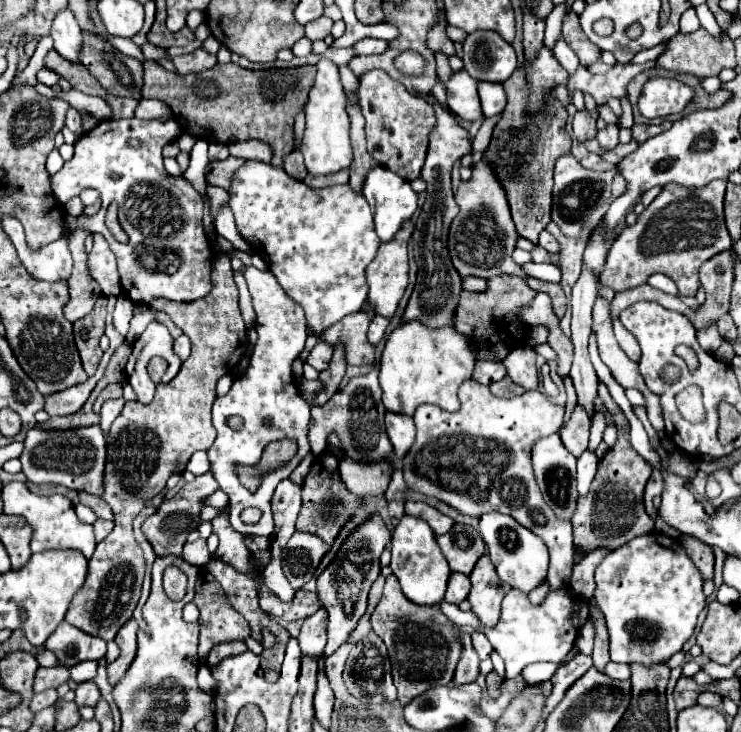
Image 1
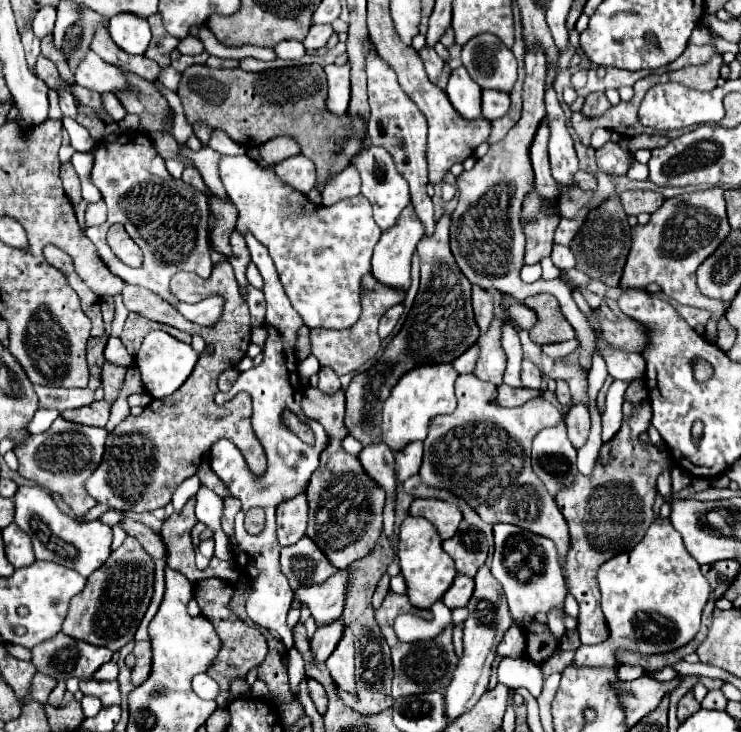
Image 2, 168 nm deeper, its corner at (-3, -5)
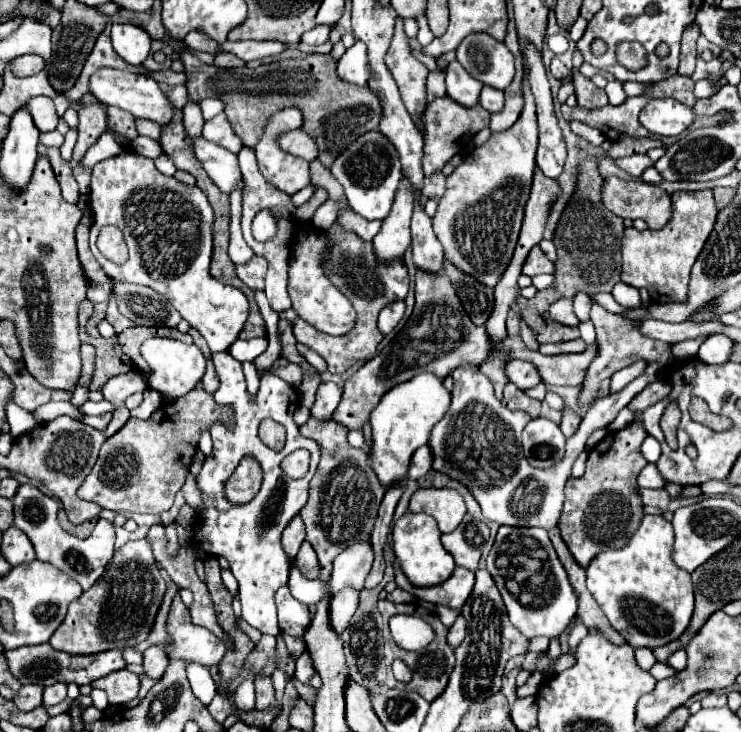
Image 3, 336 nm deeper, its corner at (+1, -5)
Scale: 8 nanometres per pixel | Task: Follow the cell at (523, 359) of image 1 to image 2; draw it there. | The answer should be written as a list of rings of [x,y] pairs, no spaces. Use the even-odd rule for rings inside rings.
[[[523,360],[521,380],[523,380],[525,388],[539,388],[539,386],[541,386],[541,370],[539,370],[533,362]]]

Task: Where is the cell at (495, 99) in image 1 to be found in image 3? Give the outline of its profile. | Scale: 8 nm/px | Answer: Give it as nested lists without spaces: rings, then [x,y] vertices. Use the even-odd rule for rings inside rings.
[[[483,86],[481,96],[479,96],[479,104],[487,110],[487,112],[501,112],[503,110],[503,92],[501,90],[493,90],[489,86]]]

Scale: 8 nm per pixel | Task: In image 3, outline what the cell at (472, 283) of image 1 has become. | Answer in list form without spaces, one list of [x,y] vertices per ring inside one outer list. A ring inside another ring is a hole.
[[[565,406],[563,408],[563,418],[561,418],[561,430],[563,430],[563,434],[565,436],[571,436],[577,430],[579,422],[581,422],[581,416],[575,414],[569,406]]]

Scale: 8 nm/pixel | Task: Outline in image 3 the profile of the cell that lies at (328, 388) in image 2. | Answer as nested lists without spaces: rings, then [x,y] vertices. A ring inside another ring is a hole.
[[[321,382],[317,390],[317,400],[311,408],[311,414],[319,420],[329,420],[341,400],[341,388],[335,382]]]

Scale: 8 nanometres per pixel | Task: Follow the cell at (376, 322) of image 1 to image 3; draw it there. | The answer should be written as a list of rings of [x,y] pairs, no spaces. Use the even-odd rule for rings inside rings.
[[[391,302],[389,306],[385,306],[379,314],[379,330],[381,334],[389,334],[397,322],[403,318],[403,312],[405,312],[405,302]]]

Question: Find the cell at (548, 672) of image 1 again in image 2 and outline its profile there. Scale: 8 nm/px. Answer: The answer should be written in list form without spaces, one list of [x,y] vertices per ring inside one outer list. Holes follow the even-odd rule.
[[[661,516],[653,520],[645,538],[631,552],[607,560],[597,570],[597,584],[611,636],[603,644],[579,646],[573,664],[611,666],[615,662],[613,652],[619,648],[641,654],[677,650],[695,638],[701,612],[709,600],[707,578],[685,550],[671,520]]]

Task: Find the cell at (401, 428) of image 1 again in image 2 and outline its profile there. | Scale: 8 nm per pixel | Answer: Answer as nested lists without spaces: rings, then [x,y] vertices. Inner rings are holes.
[[[411,442],[401,452],[395,454],[397,486],[401,486],[409,476],[413,476],[413,474],[419,472],[421,458],[423,458],[423,442]]]

